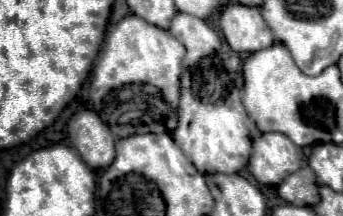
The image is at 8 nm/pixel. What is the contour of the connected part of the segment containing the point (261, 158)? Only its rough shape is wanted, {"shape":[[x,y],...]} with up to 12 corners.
{"shape":[[281,132],[253,142],[249,172],[277,186],[303,152]]}

